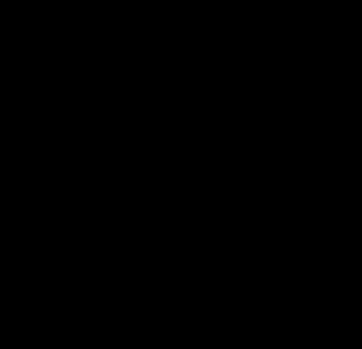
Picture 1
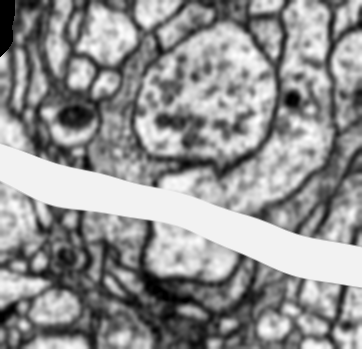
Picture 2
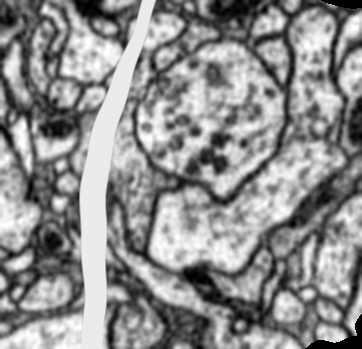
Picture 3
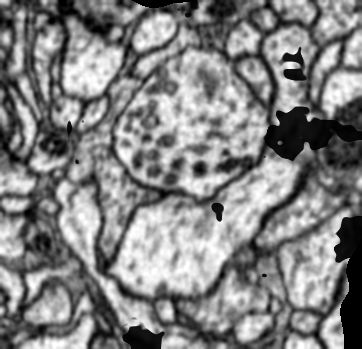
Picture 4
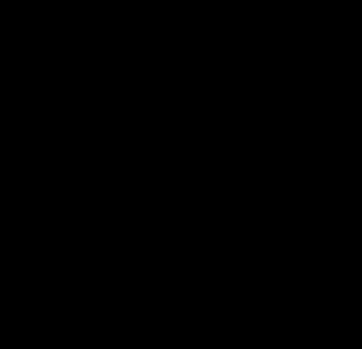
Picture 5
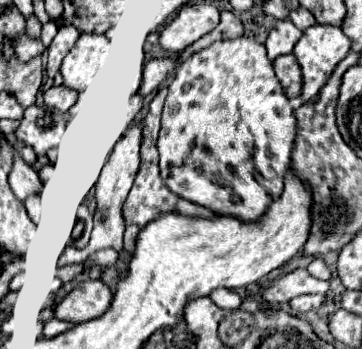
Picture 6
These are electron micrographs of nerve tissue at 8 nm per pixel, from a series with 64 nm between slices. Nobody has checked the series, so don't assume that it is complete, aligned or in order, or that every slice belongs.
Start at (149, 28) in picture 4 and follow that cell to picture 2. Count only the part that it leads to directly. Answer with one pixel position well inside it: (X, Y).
(152, 6)

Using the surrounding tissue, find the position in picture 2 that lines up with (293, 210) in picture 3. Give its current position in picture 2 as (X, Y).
(291, 191)

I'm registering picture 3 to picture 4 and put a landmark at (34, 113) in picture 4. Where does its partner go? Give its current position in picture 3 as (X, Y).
(26, 95)

